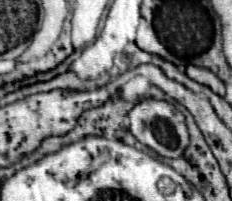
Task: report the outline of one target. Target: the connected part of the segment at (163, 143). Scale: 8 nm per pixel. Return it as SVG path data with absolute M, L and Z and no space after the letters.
M144 98L128 112L128 120L130 120L132 136L144 146L152 148L156 154L166 156L166 158L178 158L184 154L188 146L188 130L186 130L184 114L178 112L174 104L156 100L156 98Z

